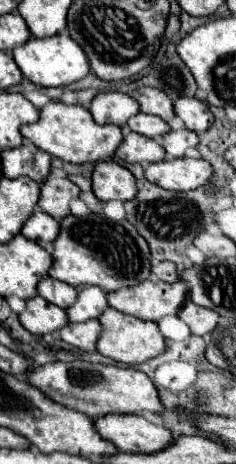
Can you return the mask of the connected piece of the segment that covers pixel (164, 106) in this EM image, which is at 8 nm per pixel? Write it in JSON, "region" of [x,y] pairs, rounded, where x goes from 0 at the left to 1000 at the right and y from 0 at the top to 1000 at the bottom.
{"region":[[[576,190],[559,198],[559,211],[593,224],[593,241],[610,241],[610,246],[669,250],[703,263],[720,263],[737,254],[729,216],[712,207],[695,207],[695,198],[678,198],[669,190]]]}

